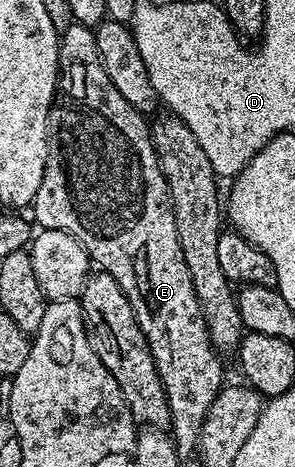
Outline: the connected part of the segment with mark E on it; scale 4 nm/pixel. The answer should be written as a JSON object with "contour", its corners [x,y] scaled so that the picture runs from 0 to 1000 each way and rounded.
{"contour":[[[247,49],[234,60],[210,64],[200,81],[200,171],[186,184],[186,212],[173,221],[173,236],[159,248],[159,347],[153,349],[153,375],[139,383],[139,400],[125,409],[112,433],[115,448],[119,465],[112,463],[112,473],[132,490],[203,490],[234,503],[247,503],[288,529],[298,552],[319,565],[325,559],[336,565],[325,570],[346,582],[383,589],[383,597],[397,597],[397,606],[410,615],[417,630],[437,640],[437,649],[458,668],[458,681],[471,687],[478,709],[505,734],[505,752],[519,760],[519,777],[532,786],[573,863],[573,880],[580,882],[573,919],[586,929],[586,942],[597,955],[607,957],[624,957],[620,953],[664,955],[708,872],[746,833],[759,831],[756,782],[742,775],[746,758],[708,726],[708,709],[695,700],[688,668],[675,655],[668,632],[654,623],[654,606],[641,597],[627,555],[614,546],[614,520],[600,512],[593,454],[580,441],[580,422],[566,415],[566,385],[553,381],[553,370],[539,362],[539,343],[512,304],[502,253],[475,242],[468,233],[451,231],[410,203],[410,195],[397,195],[397,186],[383,186],[369,161],[356,161],[356,143],[342,135],[336,111],[322,99],[322,64],[305,54]]]}

